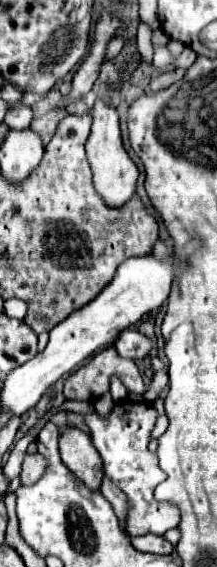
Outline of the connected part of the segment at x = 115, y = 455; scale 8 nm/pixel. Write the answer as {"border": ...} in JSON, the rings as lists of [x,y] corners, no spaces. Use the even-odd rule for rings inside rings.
{"border":[[[130,399],[116,403],[108,419],[100,419],[96,413],[86,415],[86,423],[92,433],[92,443],[104,461],[104,473],[124,491],[128,501],[126,513],[126,533],[130,537],[156,533],[164,535],[168,529],[178,527],[180,511],[176,505],[154,499],[154,489],[162,483],[164,471],[158,467],[158,457],[148,451],[148,441],[156,425],[156,409],[150,403],[134,403]]]}

